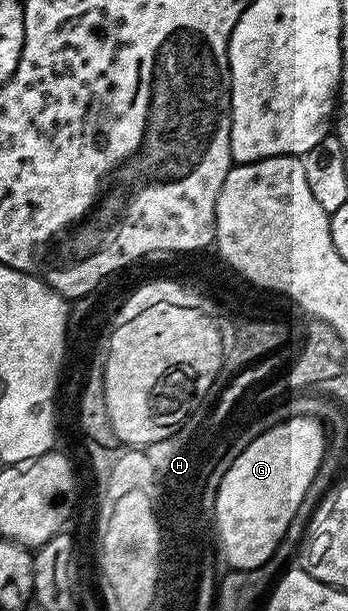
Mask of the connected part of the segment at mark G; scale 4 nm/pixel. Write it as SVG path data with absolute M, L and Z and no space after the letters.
M311 416L283 420L251 441L227 469L214 501L215 539L233 569L250 571L275 553L324 459L326 428Z

